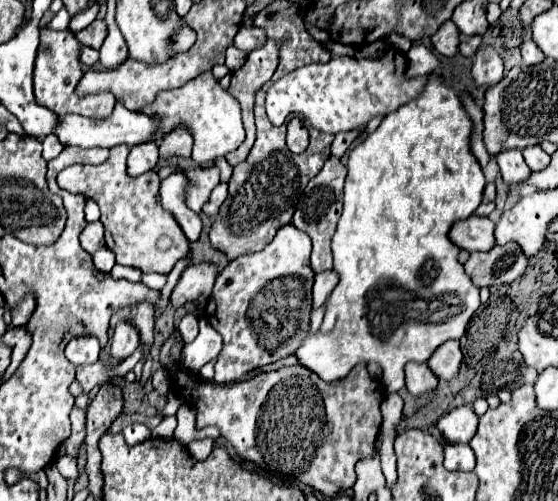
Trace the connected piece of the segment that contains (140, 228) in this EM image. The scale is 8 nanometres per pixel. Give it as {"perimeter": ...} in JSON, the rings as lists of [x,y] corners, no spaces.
{"perimeter":[[[127,145],[111,147],[107,163],[103,163],[99,167],[85,167],[85,165],[67,167],[59,173],[57,183],[59,183],[61,189],[65,189],[69,193],[75,193],[75,195],[83,195],[85,199],[93,199],[99,205],[99,209],[101,209],[101,219],[99,221],[105,227],[105,245],[117,255],[119,265],[135,267],[141,273],[163,273],[163,275],[167,275],[179,259],[189,255],[190,242],[185,241],[185,235],[181,233],[181,227],[177,225],[175,217],[161,207],[161,201],[157,197],[157,193],[159,193],[159,175],[155,171],[147,171],[139,177],[129,177],[127,175],[127,165],[125,165],[127,155],[129,155]]]}

